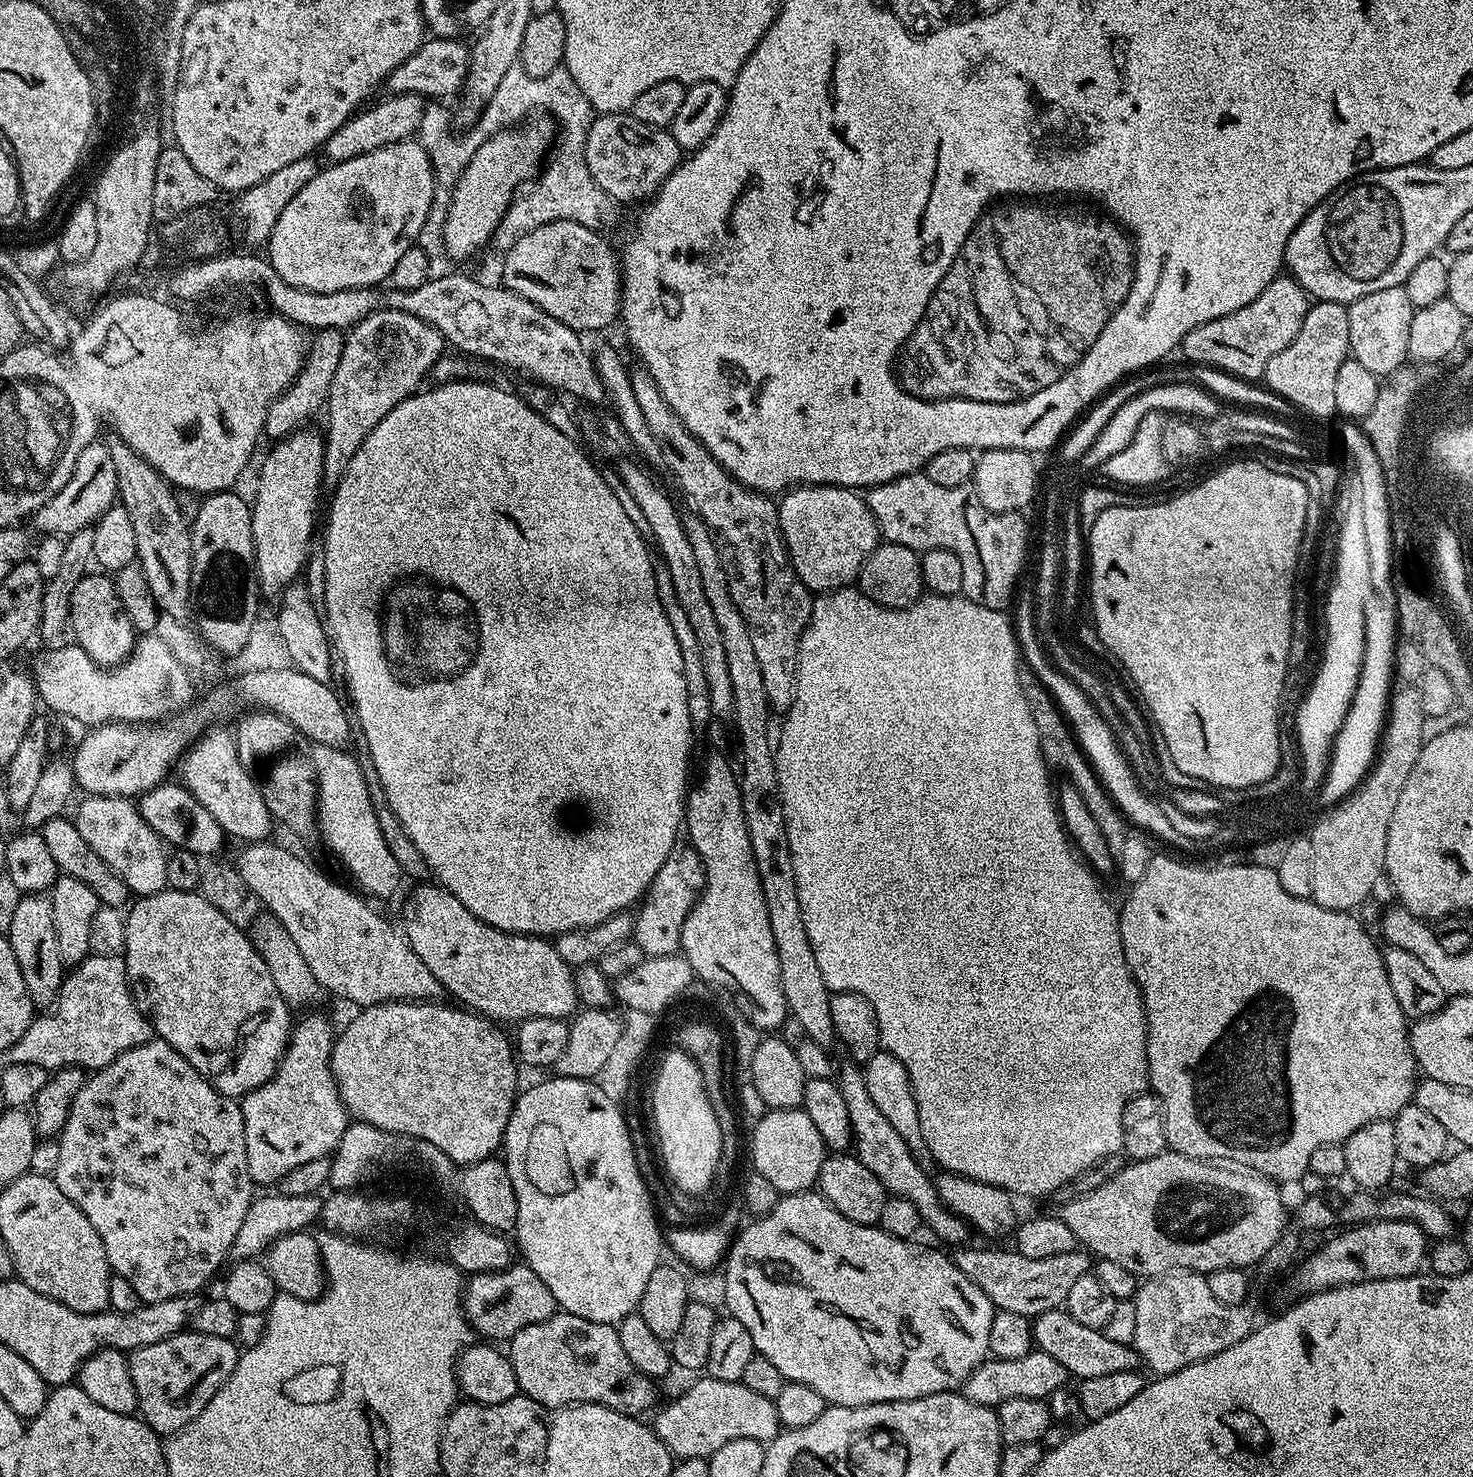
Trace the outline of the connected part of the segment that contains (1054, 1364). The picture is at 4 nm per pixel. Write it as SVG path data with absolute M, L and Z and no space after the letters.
M1034 1350L1026 1354L1026 1358L995 1358L985 1359L984 1363L978 1365L968 1375L962 1386L962 1395L970 1402L978 1402L987 1408L996 1408L1002 1402L1010 1398L1052 1398L1052 1395L1063 1386L1069 1383L1070 1377L1066 1366L1062 1362L1050 1358L1050 1354Z

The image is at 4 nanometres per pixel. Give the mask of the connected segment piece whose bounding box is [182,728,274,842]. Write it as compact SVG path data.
M224 728L205 731L187 749L182 768L183 764L184 787L190 789L194 798L198 798L198 802L202 802L202 806L206 806L214 818L218 818L218 826L222 826L225 834L237 836L240 842L264 842L271 837L268 835L274 827L272 815L262 798L257 777L238 758L236 741L229 729L228 732Z

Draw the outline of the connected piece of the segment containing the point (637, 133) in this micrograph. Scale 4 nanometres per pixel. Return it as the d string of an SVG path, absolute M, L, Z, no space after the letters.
M628 112L597 115L590 134L586 134L586 166L590 166L590 178L620 206L639 205L655 196L681 159L682 149L674 142L671 131L644 124Z

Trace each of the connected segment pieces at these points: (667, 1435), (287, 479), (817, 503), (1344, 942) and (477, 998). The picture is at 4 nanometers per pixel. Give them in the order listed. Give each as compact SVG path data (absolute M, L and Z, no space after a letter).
M709 1375L703 1379L694 1381L673 1404L657 1407L650 1420L652 1431L677 1461L710 1457L734 1438L767 1442L782 1430L775 1399L763 1397L741 1382L722 1382Z
M312 426L290 433L271 447L268 457L260 464L256 497L250 500L256 573L260 575L260 594L264 598L279 597L303 570L312 548L316 503L322 497L324 483L324 438Z
M806 484L796 486L791 490L785 491L779 497L778 511L780 513L780 533L784 535L784 545L788 548L788 557L792 559L792 565L800 581L816 594L834 592L838 588L849 587L859 577L860 568L866 562L868 555L875 550L877 544L881 543L882 540L878 526L874 522L874 514L870 514L870 510L868 509L867 499L859 491L851 488L838 488L834 484Z
M1153 855L1150 866L1146 866L1146 874L1138 883L1131 885L1128 897L1124 900L1124 909L1119 909L1120 933L1122 934L1122 946L1126 954L1126 962L1130 966L1133 978L1136 979L1137 986L1144 999L1144 1013L1148 1023L1148 1041L1146 1042L1146 1054L1148 1055L1148 1083L1151 1091L1160 1100L1160 1105L1164 1111L1164 1125L1166 1126L1166 1142L1168 1148L1174 1152L1181 1152L1187 1156L1193 1156L1195 1160L1210 1160L1213 1162L1231 1162L1244 1170L1251 1170L1261 1176L1267 1176L1273 1182L1280 1180L1299 1181L1300 1175L1308 1171L1310 1154L1318 1150L1318 1146L1323 1144L1343 1144L1362 1126L1366 1126L1374 1120L1391 1120L1407 1104L1413 1103L1414 1089L1418 1083L1418 1069L1416 1060L1412 1057L1412 1047L1408 1041L1410 1031L1409 1021L1404 1015L1402 1006L1398 1006L1398 998L1394 998L1394 989L1390 987L1390 978L1386 974L1384 965L1384 954L1381 945L1372 941L1372 936L1355 920L1352 912L1335 912L1329 908L1323 908L1315 900L1309 898L1294 898L1286 894L1286 890L1280 888L1280 883L1275 880L1273 873L1257 864L1242 863L1231 864L1230 866L1206 867L1204 869L1187 868L1180 858L1171 860L1168 856Z
M420 882L415 887L404 904L402 931L414 954L418 954L422 962L426 962L430 974L438 978L449 997L457 996L461 1005L493 1022L519 1022L529 1020L531 1016L563 1020L577 1011L576 978L573 969L562 962L562 958L558 958L555 943L539 936L519 936L513 932L503 932L474 918L474 914L470 914L470 910L466 910L466 906L462 906L462 902L454 898L454 894L435 882Z

